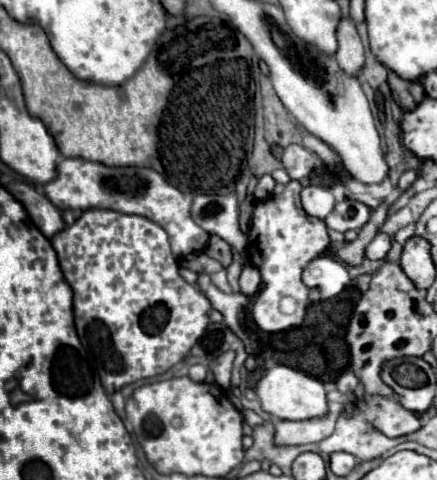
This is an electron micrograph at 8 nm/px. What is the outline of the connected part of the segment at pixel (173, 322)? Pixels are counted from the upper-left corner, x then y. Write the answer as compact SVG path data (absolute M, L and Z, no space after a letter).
M87 210L87 212L83 212L83 216L75 224L71 224L65 230L61 230L59 234L55 234L51 238L51 244L53 244L55 252L57 252L63 276L69 282L69 286L73 288L73 310L75 310L75 326L77 326L79 340L89 350L91 362L99 370L99 378L101 378L107 394L113 394L113 392L121 390L125 384L131 384L131 382L137 382L137 380L143 380L143 378L153 378L157 374L167 372L171 366L175 366L179 360L183 360L185 354L189 354L193 344L199 340L199 336L209 326L211 304L201 292L195 290L195 286L187 284L179 276L177 260L173 258L167 234L165 234L165 230L159 224L155 224L155 222L143 218L143 216L125 216L125 214L117 214L117 212L111 212L111 210Z

